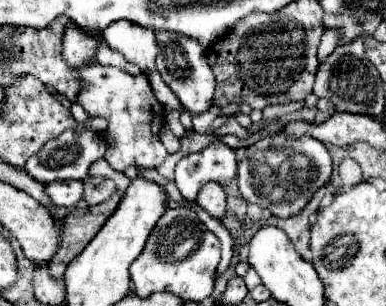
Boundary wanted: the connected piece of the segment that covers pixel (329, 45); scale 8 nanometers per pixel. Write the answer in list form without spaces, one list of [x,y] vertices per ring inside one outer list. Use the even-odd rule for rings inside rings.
[[[328,28],[324,30],[322,34],[322,40],[320,40],[320,46],[318,46],[318,60],[326,60],[326,56],[340,44],[340,32],[336,32],[334,28]]]

